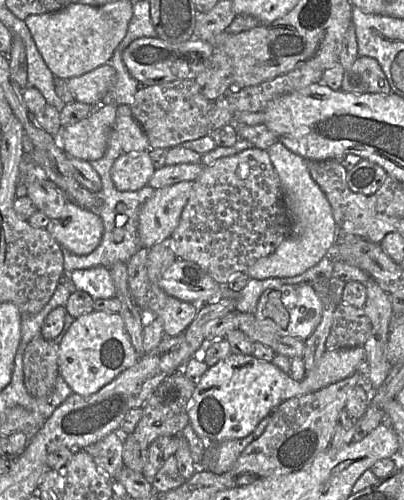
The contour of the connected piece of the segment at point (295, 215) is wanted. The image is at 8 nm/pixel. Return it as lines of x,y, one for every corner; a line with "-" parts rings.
276,142
268,150
270,161
280,179
283,202
291,221
289,236
268,256
258,259
247,270
249,278
263,280
274,277
292,277
305,272
320,260
330,255
338,236
332,207
311,177
307,161
290,151
281,142

